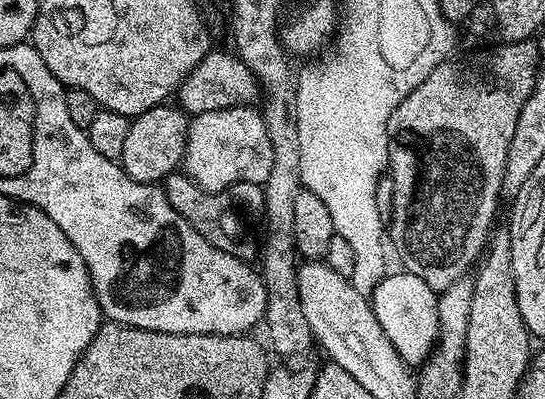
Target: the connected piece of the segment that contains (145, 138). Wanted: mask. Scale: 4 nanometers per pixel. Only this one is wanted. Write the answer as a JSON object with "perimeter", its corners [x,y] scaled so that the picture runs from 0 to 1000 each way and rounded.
{"perimeter":[[[301,256],[266,276],[240,301],[237,336],[229,336],[229,371],[217,409],[228,436],[261,461],[290,464],[330,419],[343,373],[347,293],[334,271]]]}

